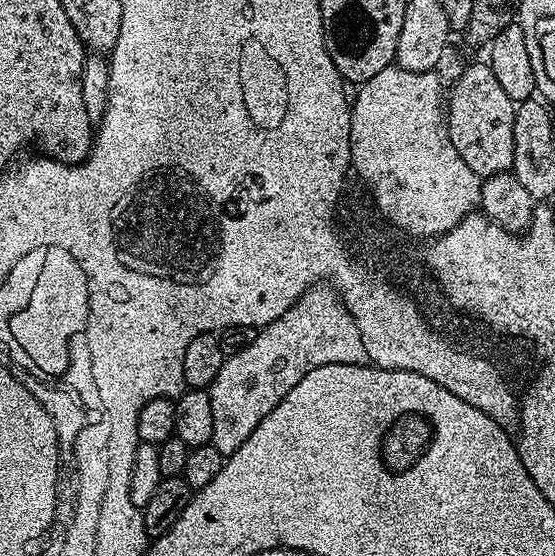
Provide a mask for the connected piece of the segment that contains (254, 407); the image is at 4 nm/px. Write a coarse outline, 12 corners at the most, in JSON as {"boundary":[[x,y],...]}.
{"boundary":[[325,283],[260,326],[209,384],[234,453],[315,367],[370,364]]}

